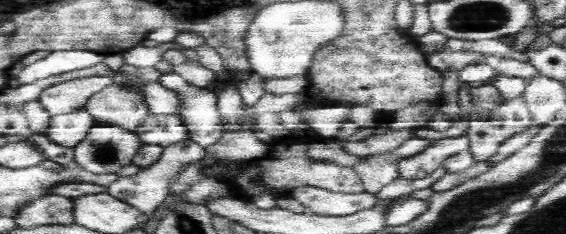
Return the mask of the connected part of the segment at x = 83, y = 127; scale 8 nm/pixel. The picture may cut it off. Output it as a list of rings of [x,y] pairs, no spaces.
[[[84,108],[72,113],[51,116],[49,126],[44,135],[60,147],[76,147],[88,135],[89,129],[95,125],[92,116]]]

